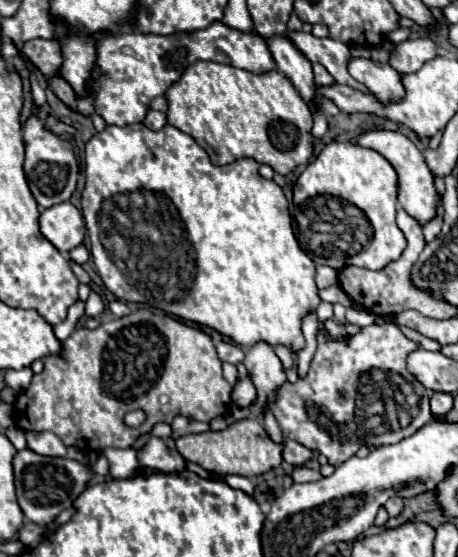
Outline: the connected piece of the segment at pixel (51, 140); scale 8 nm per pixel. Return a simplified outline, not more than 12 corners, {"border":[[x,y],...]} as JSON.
{"border":[[39,116],[23,124],[25,176],[37,204],[67,202],[79,164]]}

